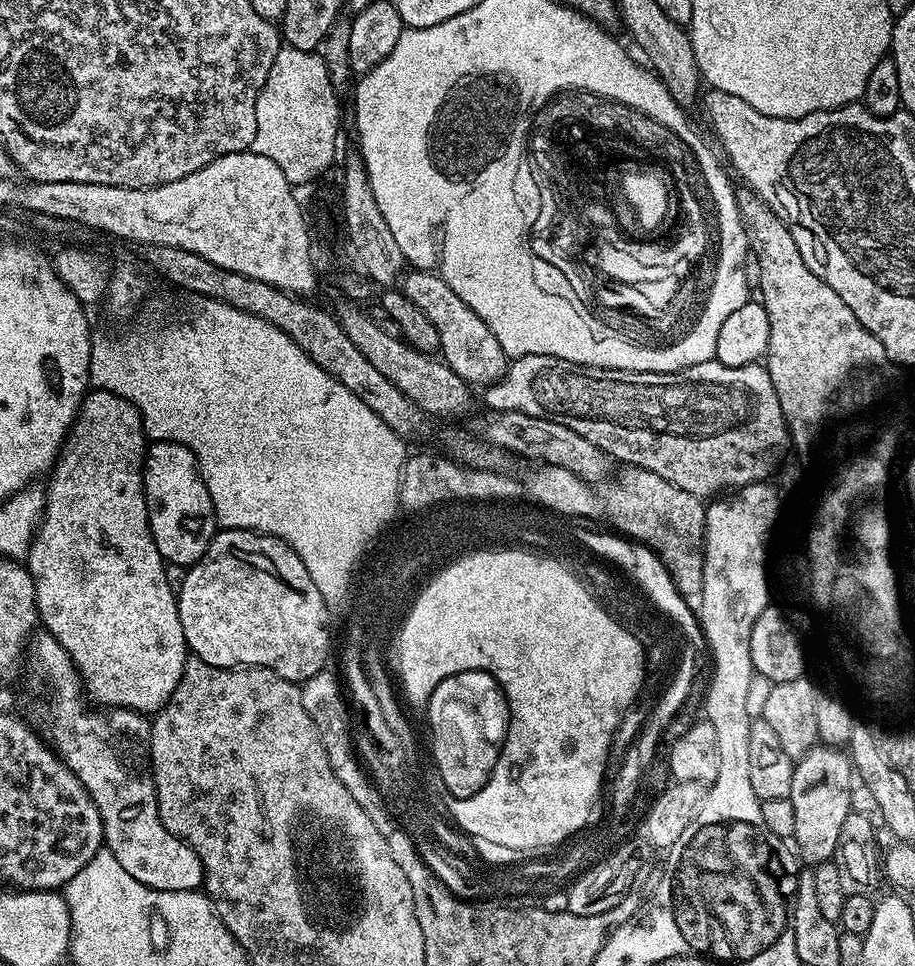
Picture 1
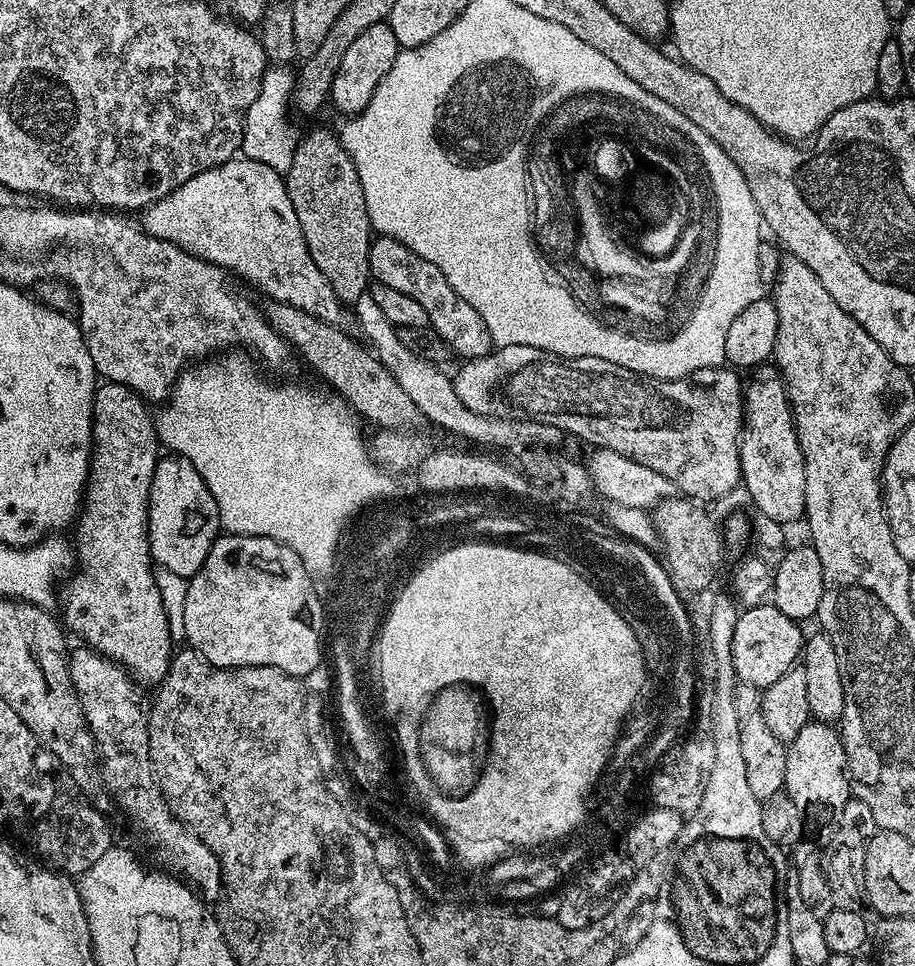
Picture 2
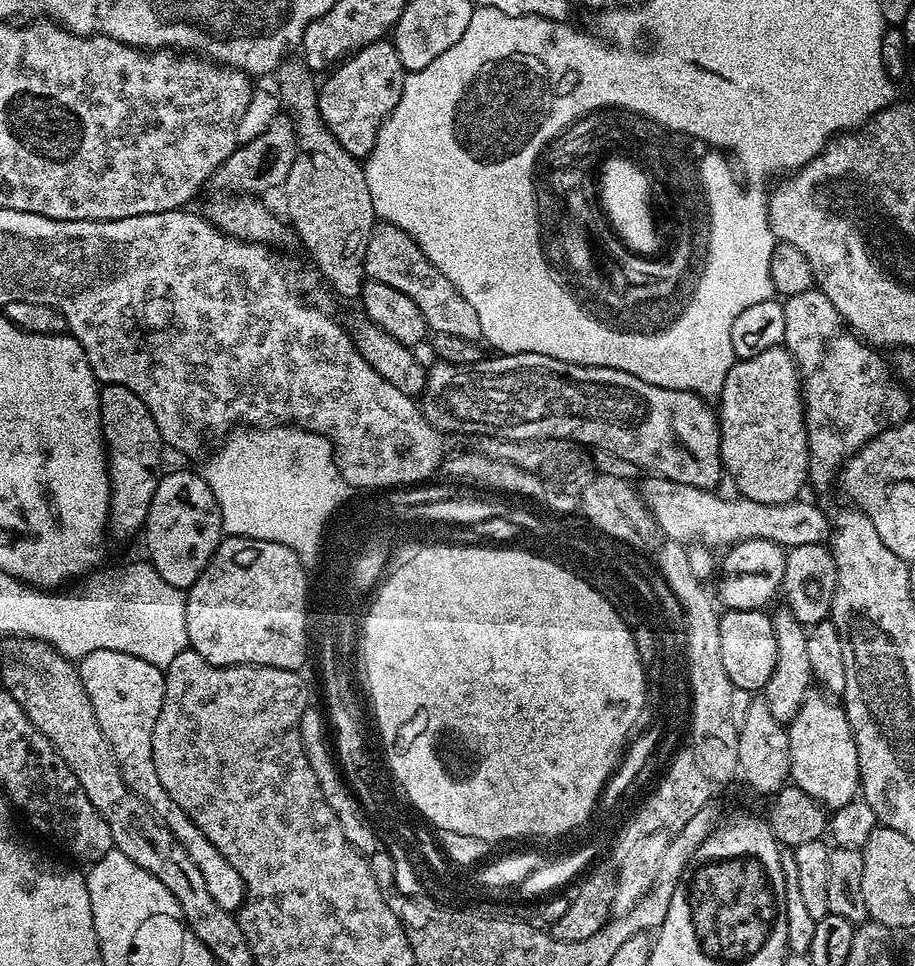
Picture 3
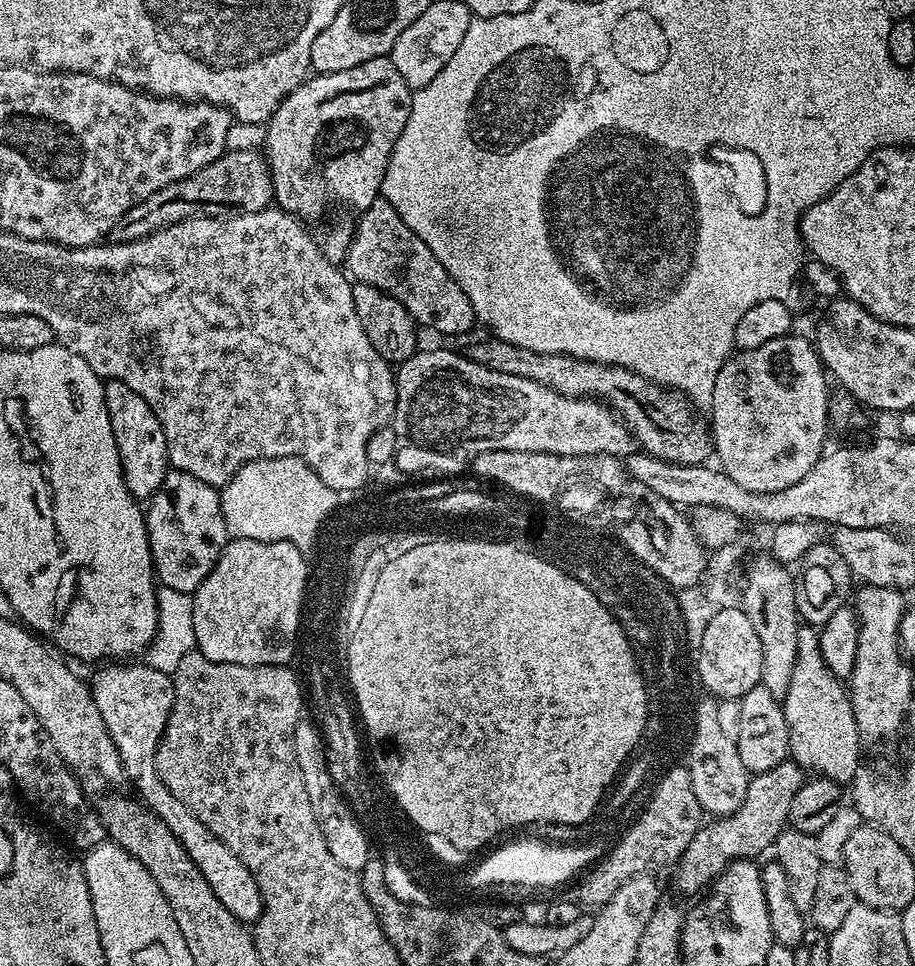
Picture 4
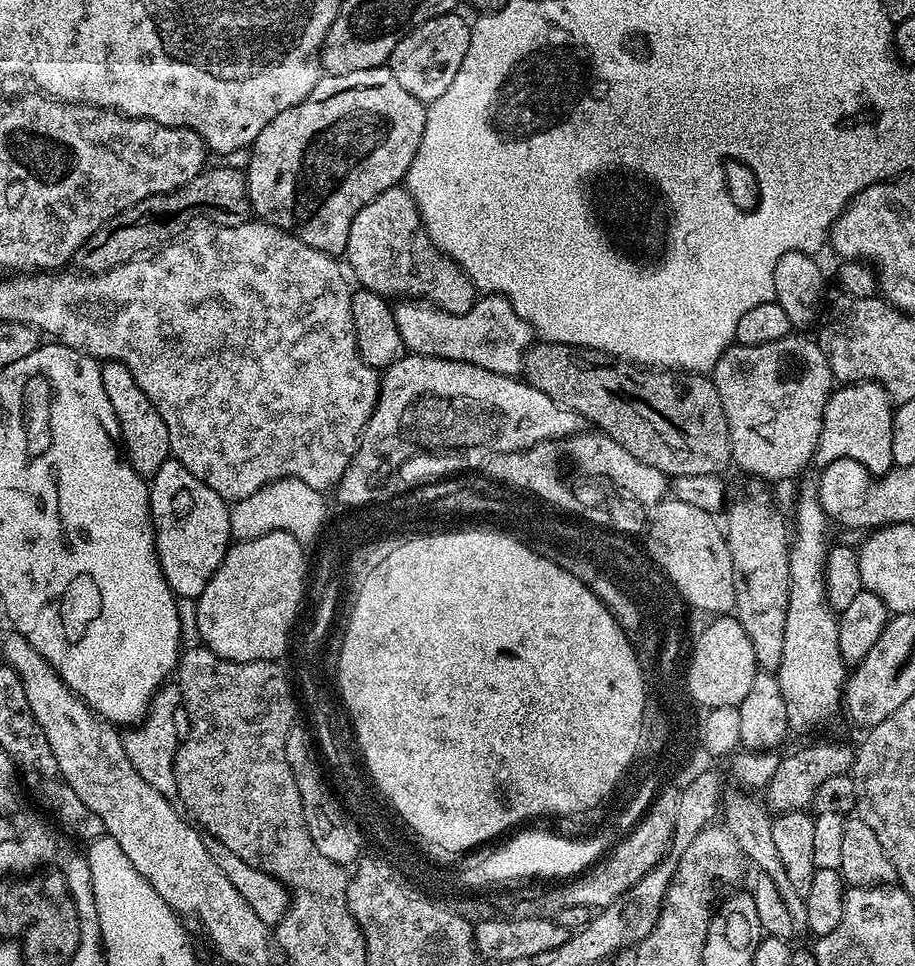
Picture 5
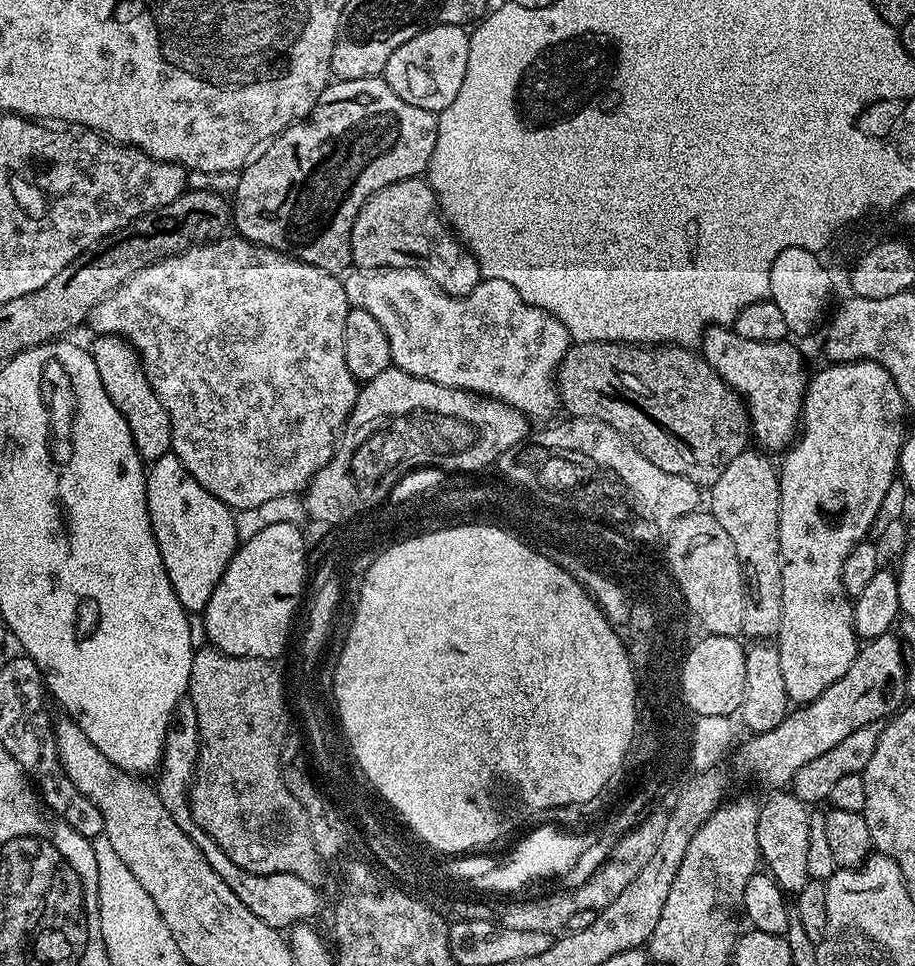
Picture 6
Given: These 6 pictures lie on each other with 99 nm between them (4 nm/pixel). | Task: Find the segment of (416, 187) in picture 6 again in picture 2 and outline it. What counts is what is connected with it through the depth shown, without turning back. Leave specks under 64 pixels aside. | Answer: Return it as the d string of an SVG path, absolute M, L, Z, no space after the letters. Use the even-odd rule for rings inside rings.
M377 235L370 246L368 255L370 262L370 276L377 284L391 286L401 294L414 298L420 303L422 310L426 310L428 327L434 329L447 342L449 349L456 352L465 361L477 360L480 356L487 356L493 351L494 345L490 338L490 330L486 330L486 322L482 322L482 314L456 293L454 286L446 282L446 274L434 266L434 262L426 262L426 258L418 258L410 246L398 242L389 236Z

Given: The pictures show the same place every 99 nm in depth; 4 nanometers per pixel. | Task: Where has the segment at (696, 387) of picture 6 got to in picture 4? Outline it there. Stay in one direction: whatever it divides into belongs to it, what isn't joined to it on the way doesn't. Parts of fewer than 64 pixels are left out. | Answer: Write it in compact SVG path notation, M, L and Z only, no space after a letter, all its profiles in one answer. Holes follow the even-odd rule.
M488 338L485 344L470 345L466 355L483 368L498 370L502 374L518 374L518 378L530 378L564 396L602 398L603 403L628 425L633 441L643 451L660 456L671 464L704 464L707 456L713 455L714 437L709 421L700 417L703 415L692 401L673 388L666 388L628 368L619 368L617 364L595 364L573 356L538 354L495 338Z

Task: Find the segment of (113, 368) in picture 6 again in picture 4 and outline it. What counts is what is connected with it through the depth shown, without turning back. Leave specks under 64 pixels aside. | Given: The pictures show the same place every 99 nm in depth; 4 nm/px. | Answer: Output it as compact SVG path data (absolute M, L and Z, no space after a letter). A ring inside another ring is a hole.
M109 380L104 384L104 401L110 414L110 426L114 430L128 493L135 496L137 501L151 501L152 495L159 490L170 471L162 422L158 422L154 410L146 406L146 398L134 394L130 386L117 380Z

